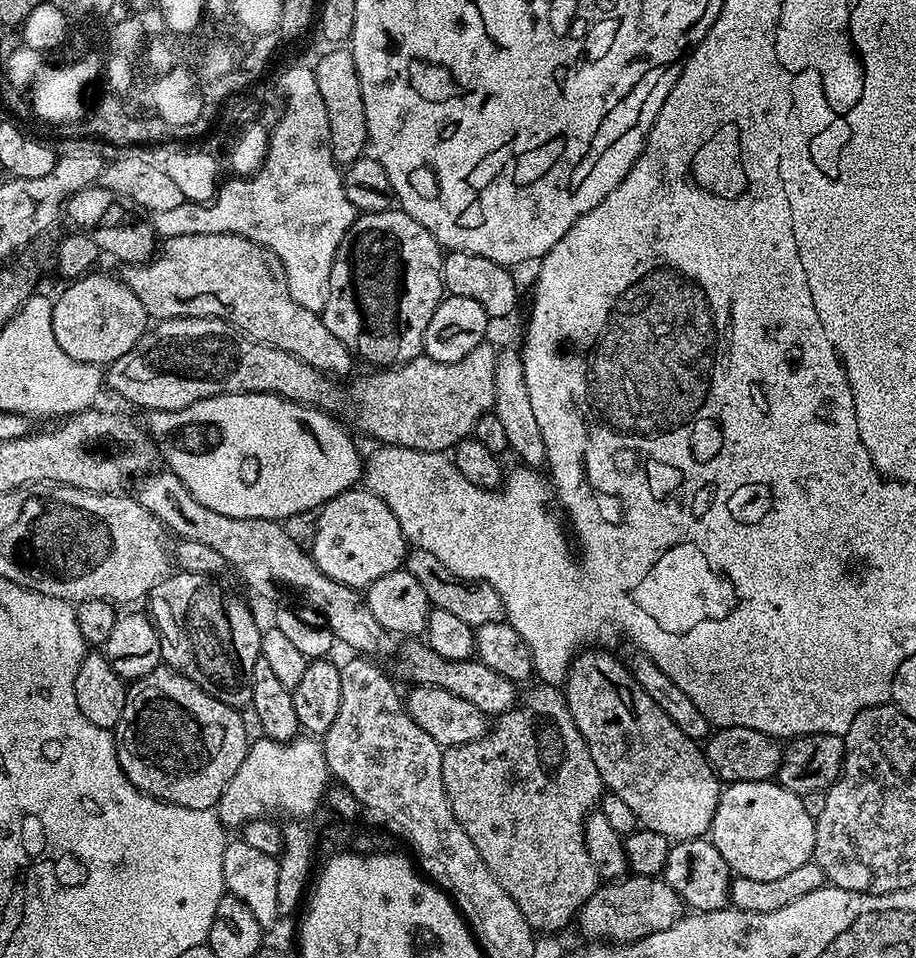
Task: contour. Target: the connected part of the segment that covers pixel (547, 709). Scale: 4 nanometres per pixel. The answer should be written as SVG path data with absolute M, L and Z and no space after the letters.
M543 682L537 683L537 688L532 688L528 693L523 693L522 703L513 706L506 712L495 717L494 726L489 727L484 737L469 744L457 744L455 748L443 749L442 758L442 782L446 786L448 805L452 807L452 813L457 822L466 830L466 838L474 842L474 850L482 854L482 862L498 878L502 890L514 898L518 910L522 910L522 918L533 930L540 934L556 934L559 928L564 928L568 923L577 919L580 907L583 906L596 893L598 877L594 870L594 862L590 862L590 854L586 852L586 838L584 837L584 819L592 815L594 809L600 803L600 797L605 795L606 789L602 778L598 774L598 766L594 766L594 758L590 758L590 750L582 738L582 734L576 728L574 718L570 714L568 704L564 700L563 691L559 687Z

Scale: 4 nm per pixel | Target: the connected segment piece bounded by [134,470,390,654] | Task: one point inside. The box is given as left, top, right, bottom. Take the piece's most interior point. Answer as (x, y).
(260, 551)

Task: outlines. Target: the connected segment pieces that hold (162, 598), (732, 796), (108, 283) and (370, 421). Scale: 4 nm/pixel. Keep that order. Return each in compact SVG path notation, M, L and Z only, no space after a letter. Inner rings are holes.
M176 570L148 591L146 605L160 636L161 661L226 702L226 706L239 710L252 703L252 679L254 666L260 660L262 628L256 625L251 610L220 583L206 574Z
M734 782L720 793L710 839L736 876L770 882L773 878L791 874L798 866L812 860L816 821L806 814L800 796L783 788L779 782Z
M93 270L87 276L81 276L67 285L68 289L56 296L53 303L53 328L59 346L70 356L80 363L107 366L122 358L144 337L150 324L150 317L138 302L134 290L130 290L123 279L107 276L101 270Z
M485 342L479 344L474 350L470 350L470 354L466 354L466 358L458 358L458 362L434 362L426 355L418 355L410 362L399 366L389 367L387 370L372 370L369 376L364 376L361 380L356 380L348 388L348 412L356 419L356 424L368 436L380 440L381 445L396 446L401 448L413 448L414 450L422 450L423 452L435 452L437 454L447 453L449 450L455 449L461 440L469 439L473 435L478 418L485 416L487 412L493 411L495 402L495 364L497 361L497 349L492 349L491 343Z

